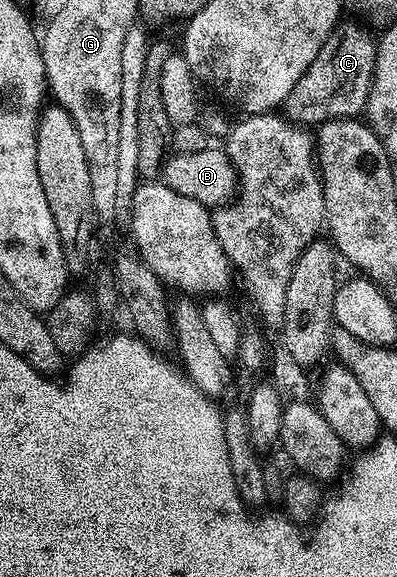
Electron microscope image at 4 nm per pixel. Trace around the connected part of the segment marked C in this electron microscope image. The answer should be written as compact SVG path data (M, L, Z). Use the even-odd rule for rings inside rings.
M340 25L315 56L302 78L288 94L283 110L286 119L298 126L319 126L328 120L348 119L360 115L369 97L372 84L376 43L363 31Z

